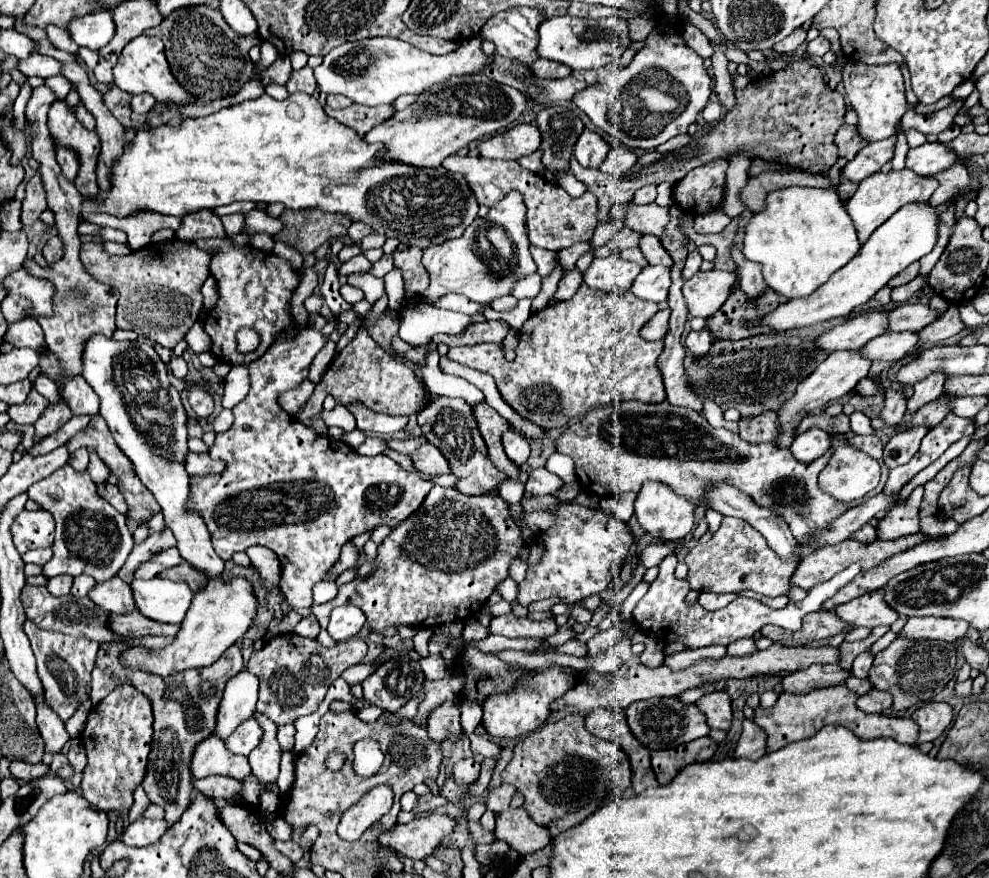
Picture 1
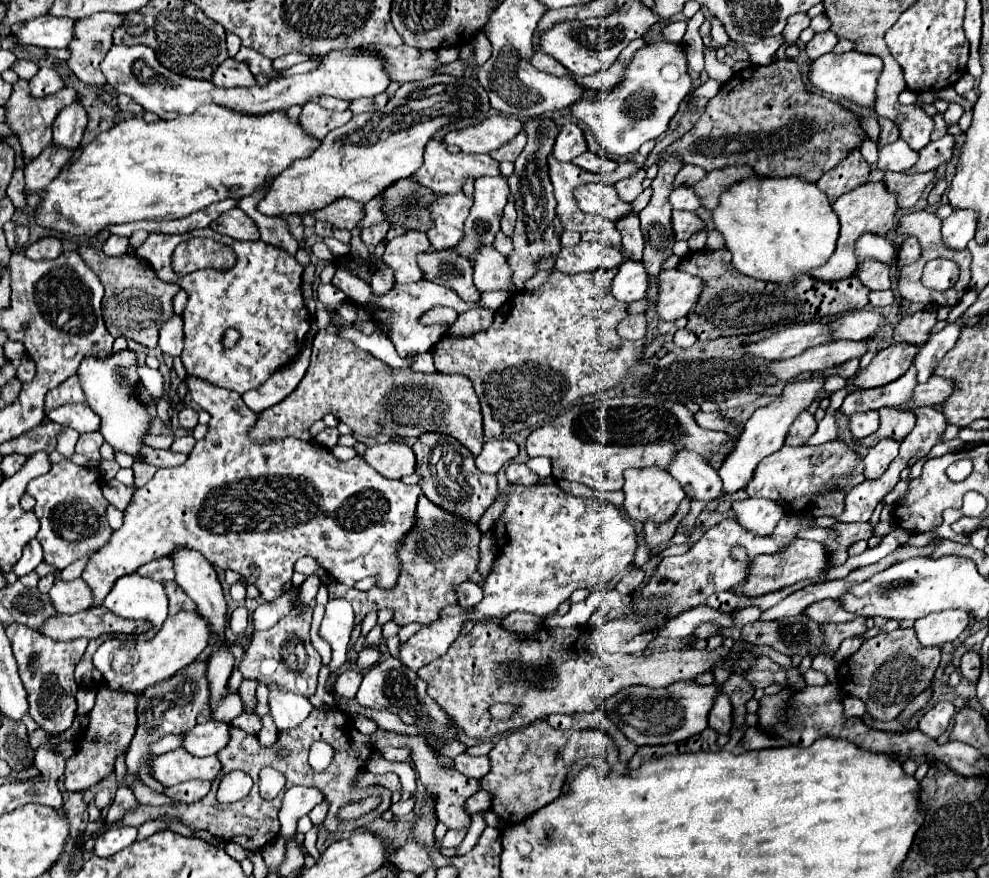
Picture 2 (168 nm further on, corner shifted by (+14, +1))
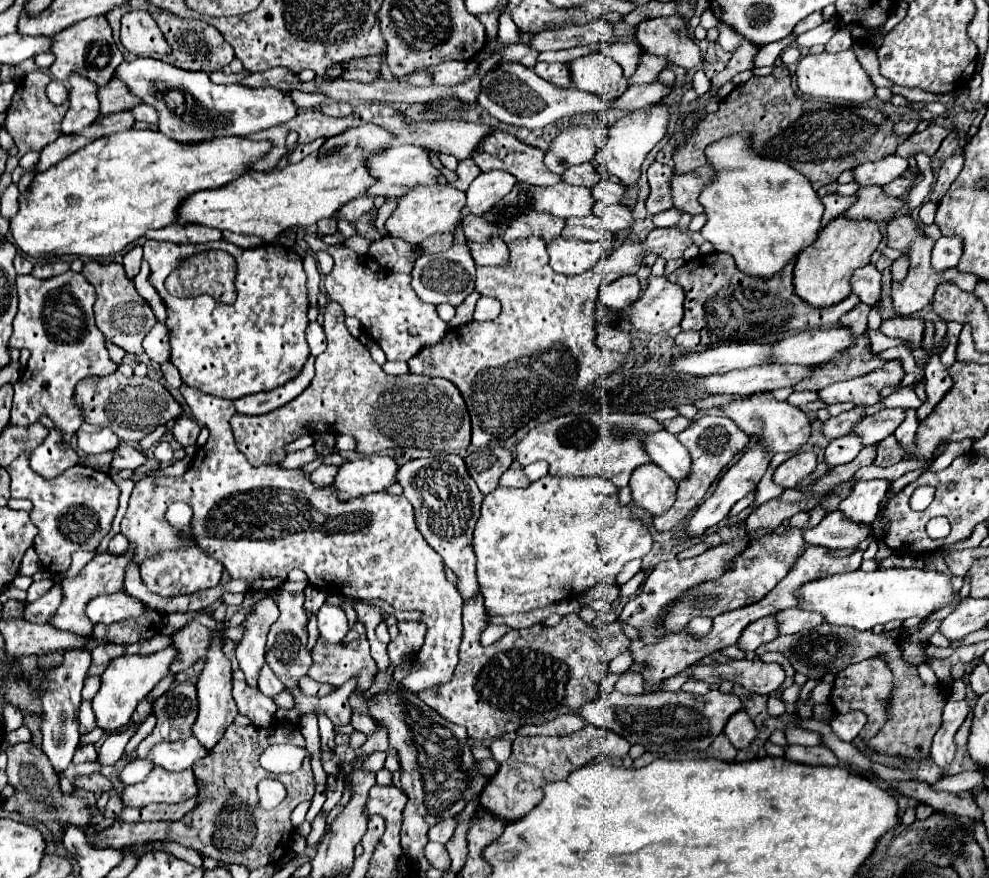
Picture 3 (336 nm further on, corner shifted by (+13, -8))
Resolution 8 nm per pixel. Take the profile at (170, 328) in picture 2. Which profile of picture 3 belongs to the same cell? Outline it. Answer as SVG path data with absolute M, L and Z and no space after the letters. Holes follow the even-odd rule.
M158 322L151 329L151 332L145 336L143 340L143 348L145 354L153 360L153 362L167 362L171 360L171 346L169 346L169 330L165 323Z

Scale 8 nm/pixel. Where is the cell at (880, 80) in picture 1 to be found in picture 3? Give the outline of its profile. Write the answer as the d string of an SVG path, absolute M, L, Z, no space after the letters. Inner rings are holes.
M845 50L839 54L817 54L817 56L803 56L797 64L797 86L803 94L817 98L817 100L827 100L833 104L865 104L875 96L875 84L869 78L869 74L861 68L859 60L855 58L853 50Z

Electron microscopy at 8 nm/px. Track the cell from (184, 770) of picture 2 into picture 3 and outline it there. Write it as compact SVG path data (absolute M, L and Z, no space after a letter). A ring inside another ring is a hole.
M161 766L153 768L153 772L135 786L125 786L121 798L125 806L147 806L151 802L177 804L197 794L197 778L193 770L169 772Z

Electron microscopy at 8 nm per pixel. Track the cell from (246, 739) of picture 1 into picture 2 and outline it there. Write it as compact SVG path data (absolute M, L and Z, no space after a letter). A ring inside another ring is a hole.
M204 721L198 723L192 731L184 733L182 747L188 753L194 753L196 757L204 755L216 755L230 739L230 725L228 723L216 723L216 721Z

